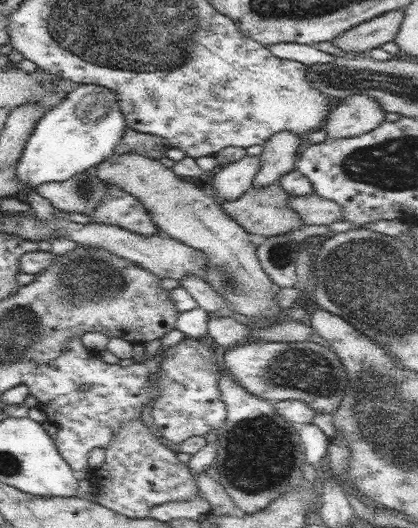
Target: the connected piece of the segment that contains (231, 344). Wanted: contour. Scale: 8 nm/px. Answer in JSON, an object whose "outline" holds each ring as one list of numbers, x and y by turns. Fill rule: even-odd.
{"outline":[[233,316,208,317,209,341,220,352,235,348,244,342,250,333,250,327,245,323,237,322]]}

